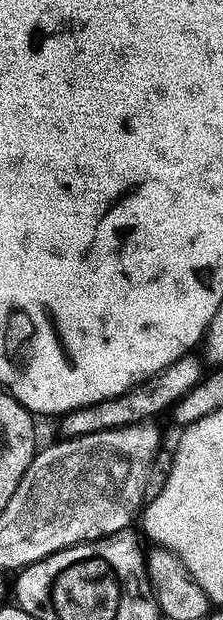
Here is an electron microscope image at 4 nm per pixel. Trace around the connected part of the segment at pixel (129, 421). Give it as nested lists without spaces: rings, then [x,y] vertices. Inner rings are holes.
[[[198,355],[182,356],[173,366],[169,366],[161,374],[146,380],[135,388],[130,388],[125,394],[117,398],[109,398],[105,402],[97,402],[93,406],[85,406],[81,410],[71,412],[62,417],[62,435],[68,440],[81,438],[89,434],[105,434],[109,430],[125,430],[129,426],[150,424],[179,405],[189,393],[205,378],[203,364]]]

